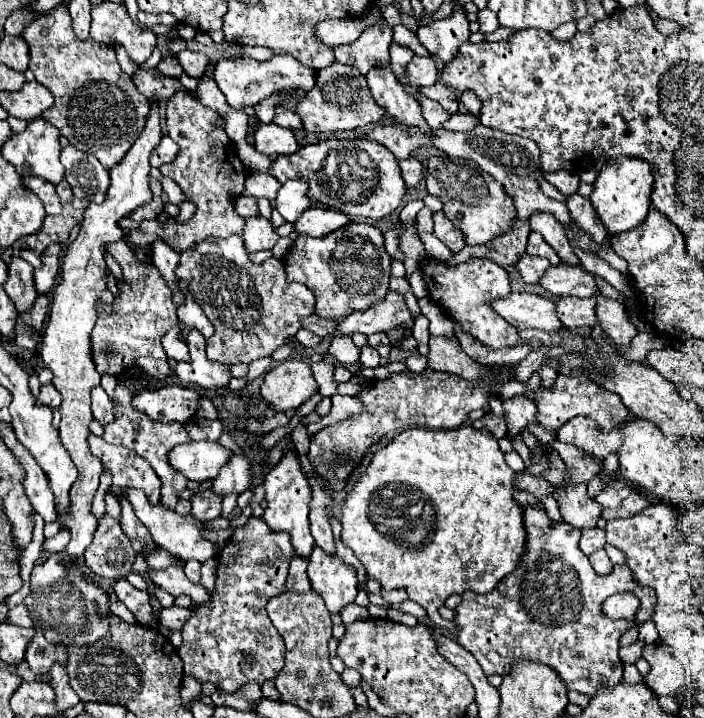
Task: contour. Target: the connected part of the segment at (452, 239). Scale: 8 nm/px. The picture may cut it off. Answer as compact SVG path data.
M437 211L433 215L433 221L435 221L435 235L453 251L461 251L465 247L463 243L463 231L459 231L459 227L455 227L451 223L451 219L447 219L447 215L443 215L443 211Z

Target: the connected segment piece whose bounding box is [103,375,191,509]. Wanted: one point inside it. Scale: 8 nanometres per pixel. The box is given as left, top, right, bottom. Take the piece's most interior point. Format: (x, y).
(130, 428)

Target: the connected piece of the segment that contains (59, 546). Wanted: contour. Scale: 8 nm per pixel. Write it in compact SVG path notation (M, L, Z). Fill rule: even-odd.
M59 531L55 537L45 541L45 551L63 551L63 547L67 545L67 539L69 539L67 531Z

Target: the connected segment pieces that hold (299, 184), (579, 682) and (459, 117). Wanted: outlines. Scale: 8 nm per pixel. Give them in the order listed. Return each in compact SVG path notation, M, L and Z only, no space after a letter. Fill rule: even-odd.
M287 181L281 185L277 193L277 211L285 217L285 221L293 223L299 219L299 215L311 205L311 199L307 197L307 183L303 181Z
M523 507L523 521L525 521L525 531L527 531L527 547L523 559L517 563L515 571L503 577L499 583L501 593L497 593L497 599L491 599L489 593L475 595L475 593L463 593L463 601L459 603L457 617L455 621L461 625L461 631L457 635L457 641L471 651L471 655L477 659L485 675L507 675L509 669L517 661L535 661L551 667L567 685L567 689L579 691L587 697L595 695L599 687L615 687L615 683L621 681L623 675L623 663L619 659L619 637L629 629L629 627L639 627L645 621L651 619L655 611L655 593L649 587L637 585L631 579L631 571L626 564L615 565L612 572L607 577L599 577L587 555L579 551L579 535L581 529L569 527L567 523L557 523L553 521L545 509L537 507ZM621 591L631 591L635 597L641 601L641 607L637 611L635 621L629 625L627 621L611 621L601 613L601 603L615 593Z
M455 113L443 125L443 129L449 129L449 131L471 131L475 125L479 125L479 119L477 117L471 117L467 113Z

